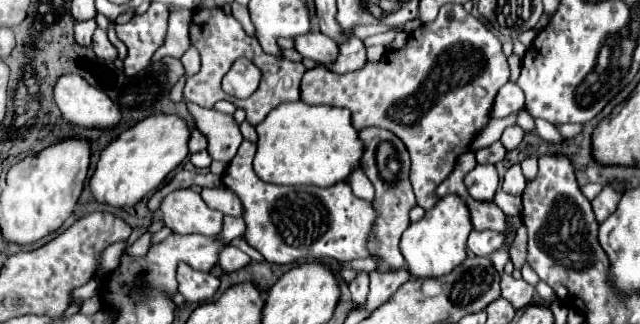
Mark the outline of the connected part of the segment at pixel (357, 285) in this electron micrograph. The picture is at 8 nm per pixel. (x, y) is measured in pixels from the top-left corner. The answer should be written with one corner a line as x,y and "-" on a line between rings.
359,272
351,282
351,296
355,302
365,302
369,292
369,272

